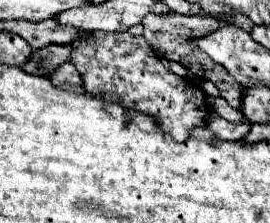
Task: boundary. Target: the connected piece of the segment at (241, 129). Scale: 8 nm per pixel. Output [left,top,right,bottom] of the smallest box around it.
[208,115,250,141]

